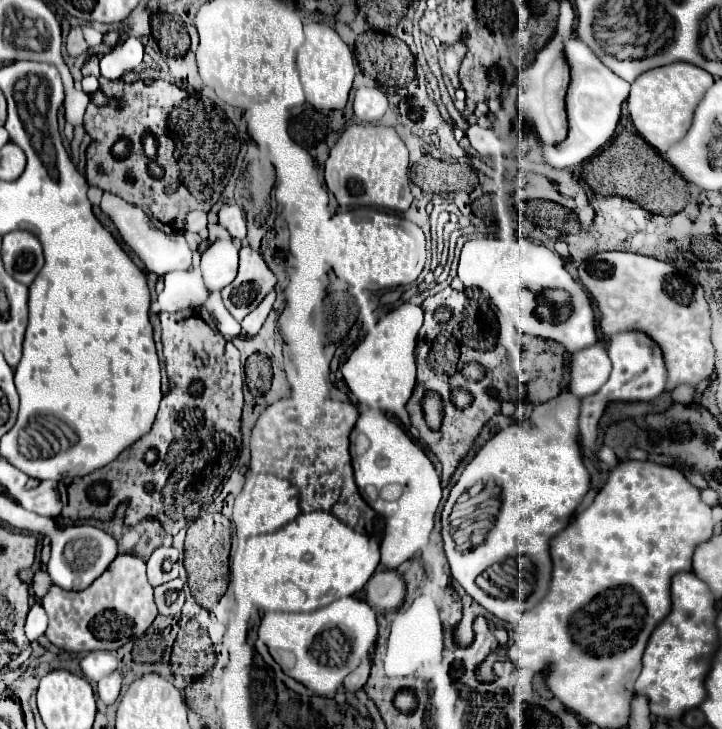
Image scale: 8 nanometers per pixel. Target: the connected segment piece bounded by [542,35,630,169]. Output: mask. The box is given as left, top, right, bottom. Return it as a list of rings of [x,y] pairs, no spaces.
[[[572,35],[570,41],[566,43],[566,59],[570,63],[570,75],[572,75],[566,95],[570,131],[560,145],[552,149],[542,149],[544,161],[560,169],[582,165],[584,161],[592,159],[600,151],[600,147],[614,137],[620,119],[620,105],[630,91],[630,85],[618,75],[614,75],[608,67],[604,67],[600,59],[576,35]]]

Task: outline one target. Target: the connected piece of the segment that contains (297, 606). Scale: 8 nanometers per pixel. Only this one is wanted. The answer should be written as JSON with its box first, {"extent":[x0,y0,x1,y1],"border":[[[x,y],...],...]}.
{"extent":[244,513,380,611],"border":[[[300,513],[282,529],[246,541],[244,563],[250,569],[254,603],[264,611],[316,611],[340,597],[362,591],[380,563],[374,537],[356,533],[332,513]]]}

